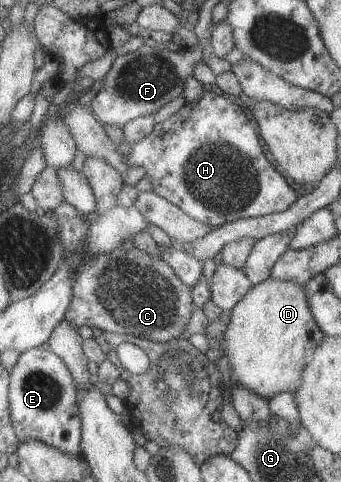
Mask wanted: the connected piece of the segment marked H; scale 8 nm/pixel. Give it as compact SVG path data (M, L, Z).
M206 88L206 93L198 102L184 105L167 121L155 125L154 132L140 142L124 140L119 145L120 152L127 156L131 166L142 166L146 170L153 182L152 190L195 219L221 227L240 219L284 212L300 198L292 184L266 158L260 142L260 130L256 130L254 122L248 120L244 108L234 104L220 90Z

